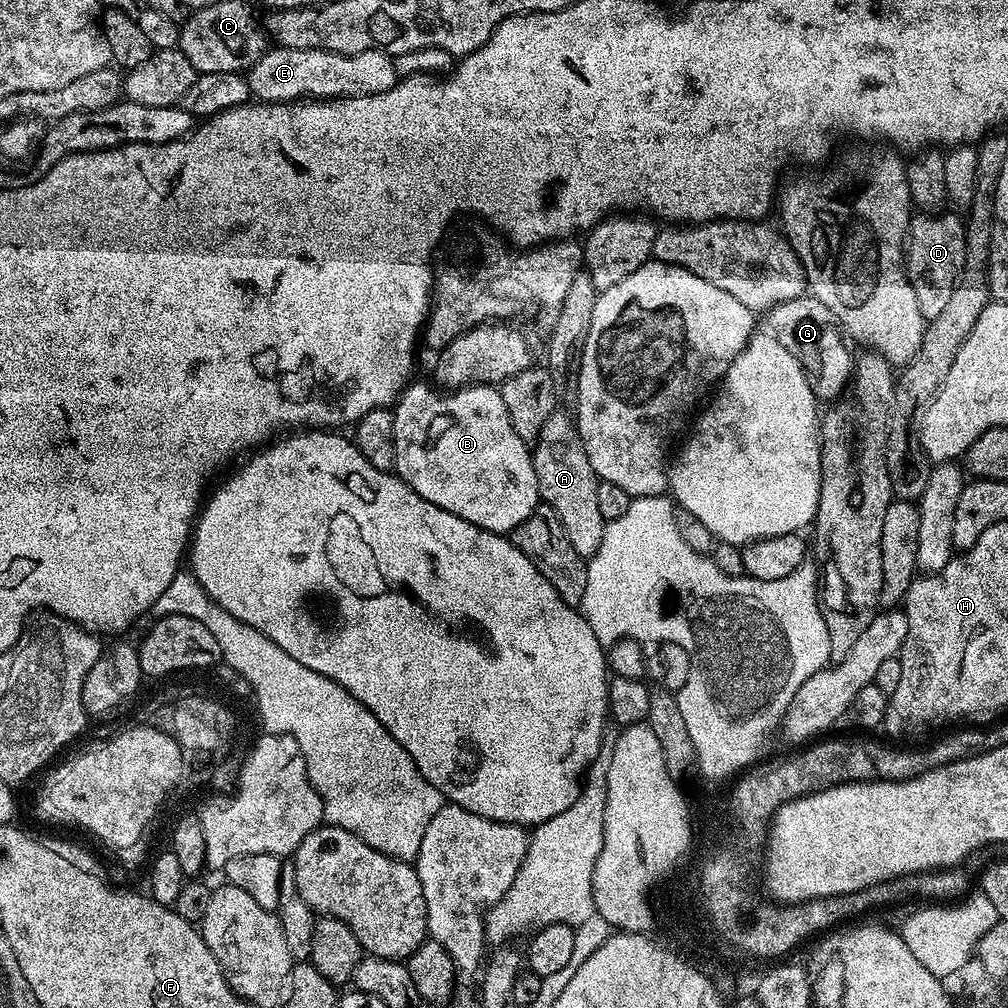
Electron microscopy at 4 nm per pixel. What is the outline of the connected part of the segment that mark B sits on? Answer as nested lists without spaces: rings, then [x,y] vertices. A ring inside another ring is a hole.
[[[409,383],[394,405],[395,475],[405,480],[422,498],[426,498],[427,503],[434,502],[434,506],[438,506],[442,510],[450,510],[450,514],[458,514],[458,518],[466,518],[466,522],[470,522],[479,528],[501,534],[511,534],[518,525],[526,522],[526,518],[530,518],[530,514],[535,510],[536,505],[541,503],[541,498],[538,490],[538,478],[534,478],[534,466],[532,465],[529,445],[525,444],[522,438],[518,438],[518,434],[510,422],[510,414],[506,410],[506,402],[502,402],[499,387],[491,384],[471,384],[468,388],[457,388],[444,394],[444,397],[440,397],[439,394],[441,395],[441,393],[431,383],[429,383],[430,385],[416,383]]]

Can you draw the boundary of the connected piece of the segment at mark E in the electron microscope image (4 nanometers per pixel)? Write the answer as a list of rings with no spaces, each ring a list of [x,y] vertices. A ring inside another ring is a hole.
[[[269,47],[262,58],[254,67],[246,73],[249,93],[257,101],[266,104],[290,104],[309,100],[343,100],[345,96],[369,96],[370,94],[382,94],[393,88],[398,75],[395,72],[393,57],[387,52],[378,50],[366,50],[362,54],[347,56],[330,50],[318,50],[317,48],[281,48]]]

